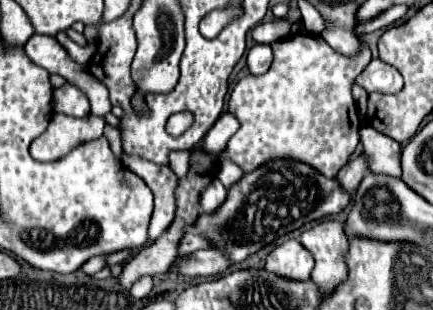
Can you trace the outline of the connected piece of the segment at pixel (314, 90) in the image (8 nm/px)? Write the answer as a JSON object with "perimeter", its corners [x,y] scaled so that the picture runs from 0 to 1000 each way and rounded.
{"perimeter":[[[672,110],[654,129],[626,142],[630,206],[607,245],[570,245],[552,258],[529,316],[529,361],[552,387],[552,419],[538,432],[520,484],[501,503],[501,523],[533,516],[557,548],[594,548],[626,516],[686,516],[714,529],[751,574],[769,574],[806,516],[829,465],[829,374],[824,335],[811,310],[811,277],[834,226],[857,200],[857,161],[834,129],[834,161],[824,181],[792,181],[774,168],[732,110]]]}

